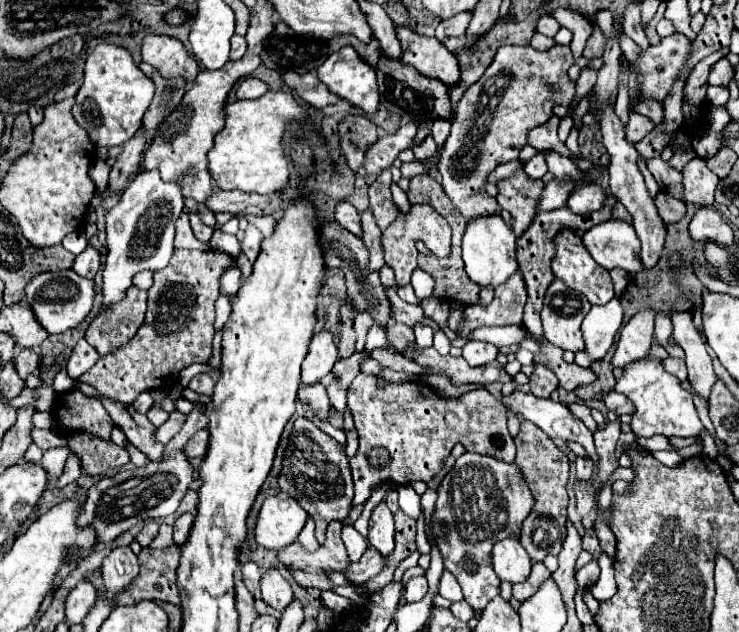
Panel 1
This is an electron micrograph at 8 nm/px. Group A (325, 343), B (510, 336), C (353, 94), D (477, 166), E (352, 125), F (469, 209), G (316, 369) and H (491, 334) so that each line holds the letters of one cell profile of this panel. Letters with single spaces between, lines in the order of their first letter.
A G
B H
C
D F
E

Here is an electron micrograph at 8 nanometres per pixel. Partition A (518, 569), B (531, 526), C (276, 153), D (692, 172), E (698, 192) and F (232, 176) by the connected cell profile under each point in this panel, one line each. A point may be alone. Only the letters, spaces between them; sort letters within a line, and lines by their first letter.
A
B
C F
D E

